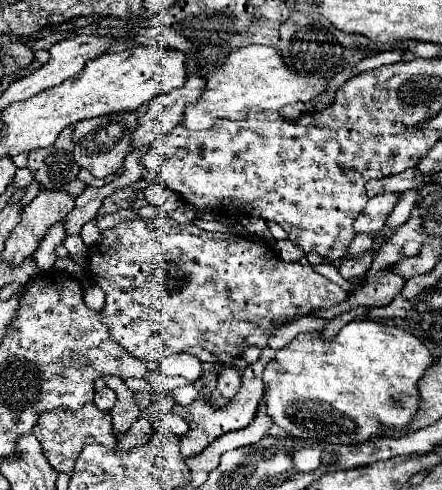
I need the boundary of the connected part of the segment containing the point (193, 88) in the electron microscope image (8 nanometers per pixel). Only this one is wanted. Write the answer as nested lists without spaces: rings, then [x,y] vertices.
[[[189,73],[187,83],[181,89],[173,89],[171,93],[157,95],[149,101],[147,113],[141,115],[137,133],[133,133],[135,149],[141,145],[151,145],[157,137],[169,133],[183,121],[185,105],[193,105],[203,95],[205,79],[197,73]]]

